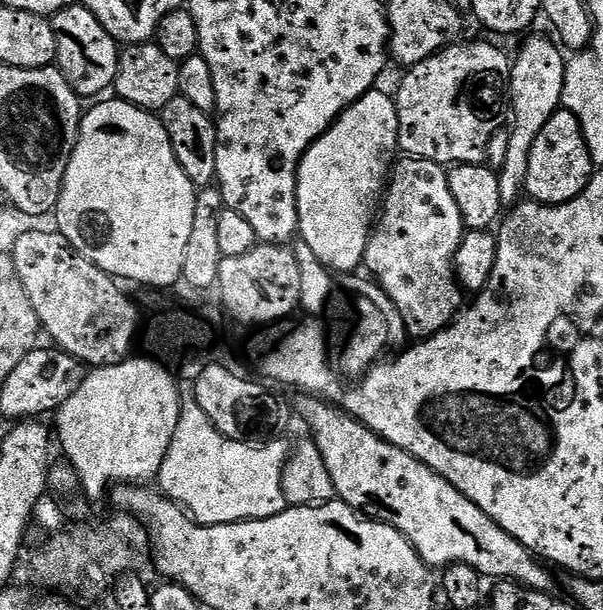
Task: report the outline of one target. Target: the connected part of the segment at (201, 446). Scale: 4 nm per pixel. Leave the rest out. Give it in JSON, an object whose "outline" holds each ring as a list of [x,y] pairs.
{"outline":[[[193,386],[181,388],[182,416],[175,436],[164,457],[163,467],[156,476],[157,486],[167,498],[181,505],[196,522],[203,525],[220,523],[243,523],[245,519],[263,519],[285,511],[288,504],[285,499],[282,474],[288,458],[286,439],[279,437],[269,441],[241,443],[241,438],[223,435],[214,423],[200,409]]]}

